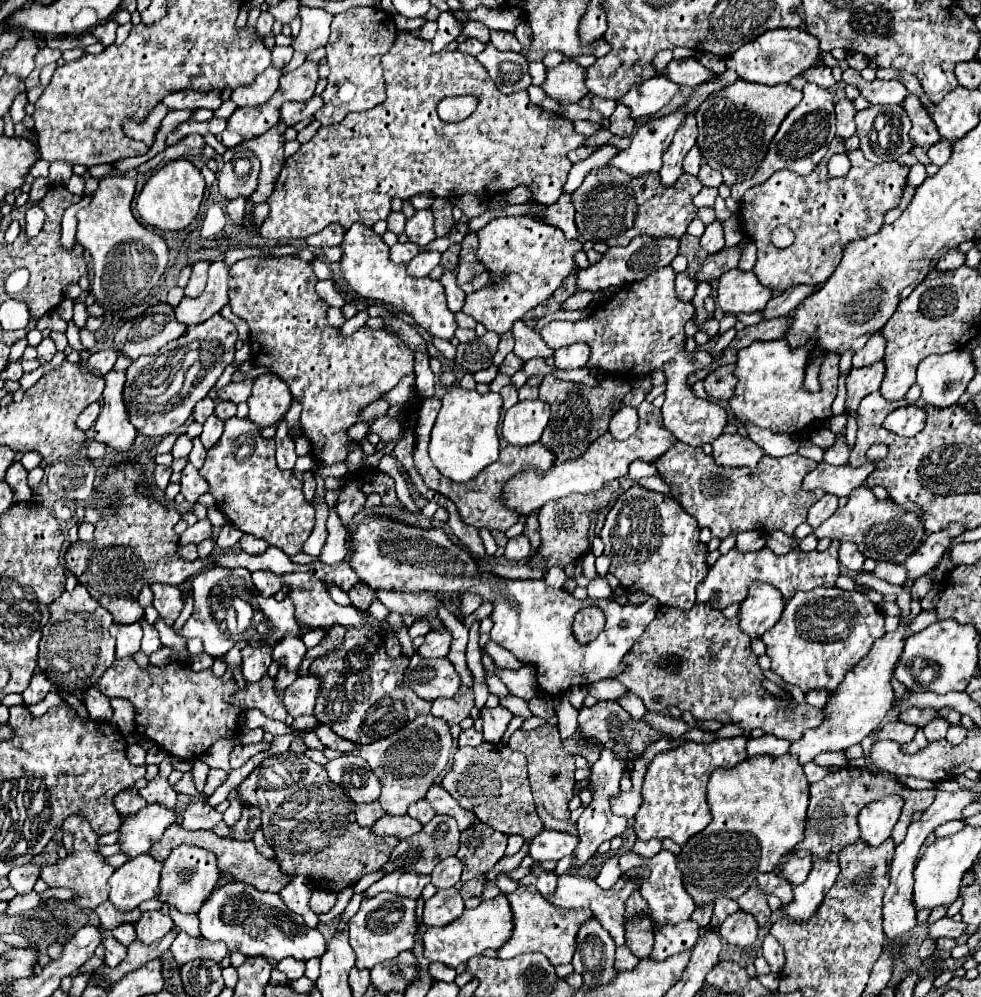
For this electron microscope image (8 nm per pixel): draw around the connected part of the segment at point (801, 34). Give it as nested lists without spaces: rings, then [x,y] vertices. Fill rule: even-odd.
[[[776,28],[744,44],[744,48],[726,58],[726,64],[738,74],[738,78],[746,82],[758,82],[768,86],[786,84],[794,76],[800,76],[808,68],[820,64],[820,42],[816,40],[816,36],[808,34],[802,28]]]

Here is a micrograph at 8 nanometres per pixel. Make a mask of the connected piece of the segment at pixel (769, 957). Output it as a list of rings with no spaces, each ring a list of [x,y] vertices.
[[[768,934],[768,936],[764,938],[762,950],[764,950],[764,958],[766,958],[766,962],[770,964],[772,972],[774,972],[774,974],[780,974],[782,968],[784,968],[784,950],[782,950],[780,942]]]

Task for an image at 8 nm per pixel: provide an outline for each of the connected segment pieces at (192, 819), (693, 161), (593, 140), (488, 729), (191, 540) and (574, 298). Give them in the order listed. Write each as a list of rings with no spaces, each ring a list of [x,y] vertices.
[[[206,802],[190,804],[182,814],[182,826],[188,830],[212,830],[222,822],[222,814]]]
[[[694,146],[688,154],[686,154],[686,158],[684,158],[684,170],[688,172],[688,174],[698,174],[698,168],[700,168],[700,150],[698,150],[698,146]]]
[[[600,128],[598,132],[594,132],[594,134],[586,140],[586,144],[588,144],[588,146],[592,146],[592,148],[600,148],[600,146],[608,144],[608,142],[610,142],[610,138],[612,138],[612,134],[610,134],[608,130]]]
[[[484,706],[480,710],[480,718],[484,722],[484,732],[482,732],[484,740],[496,744],[496,742],[500,742],[502,734],[506,732],[506,726],[512,720],[512,714],[504,706],[496,706],[496,708]]]
[[[208,518],[198,520],[194,526],[188,526],[188,530],[180,536],[180,542],[182,544],[200,544],[206,538],[212,538],[212,522]]]
[[[576,292],[576,294],[572,294],[572,296],[562,304],[562,308],[582,310],[582,308],[586,308],[590,302],[592,302],[592,294],[590,294],[590,292]]]

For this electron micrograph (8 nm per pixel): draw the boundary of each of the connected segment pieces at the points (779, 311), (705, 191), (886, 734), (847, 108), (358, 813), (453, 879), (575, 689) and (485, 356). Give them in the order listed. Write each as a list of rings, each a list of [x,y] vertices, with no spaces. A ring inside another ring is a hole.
[[[792,286],[792,288],[786,288],[780,296],[770,298],[770,302],[764,308],[764,318],[776,318],[776,316],[794,312],[818,288],[820,286]]]
[[[702,188],[702,192],[694,198],[694,206],[697,208],[712,207],[714,206],[716,196],[718,196],[718,190],[716,188]]]
[[[896,720],[896,722],[888,722],[888,724],[878,732],[878,738],[880,738],[880,740],[894,740],[894,742],[898,742],[898,744],[904,744],[904,742],[910,742],[916,732],[918,732],[918,726]]]
[[[842,98],[840,102],[836,102],[836,134],[846,140],[856,132],[856,124],[854,124],[854,106],[848,98]]]
[[[372,802],[370,804],[357,804],[354,809],[356,822],[362,827],[370,827],[370,824],[374,824],[378,818],[384,816],[384,810],[380,808],[378,802]]]
[[[446,858],[432,870],[432,884],[436,888],[452,888],[462,874],[462,864],[458,858]]]
[[[572,686],[572,688],[568,688],[566,692],[564,692],[564,696],[570,700],[570,704],[574,706],[574,708],[582,708],[582,702],[584,702],[584,698],[586,698],[586,688],[584,686]]]
[[[486,332],[482,338],[476,338],[468,344],[460,344],[458,354],[456,354],[456,362],[472,374],[478,372],[478,370],[490,368],[492,366],[492,356],[496,354],[498,342],[500,342],[498,334]]]

